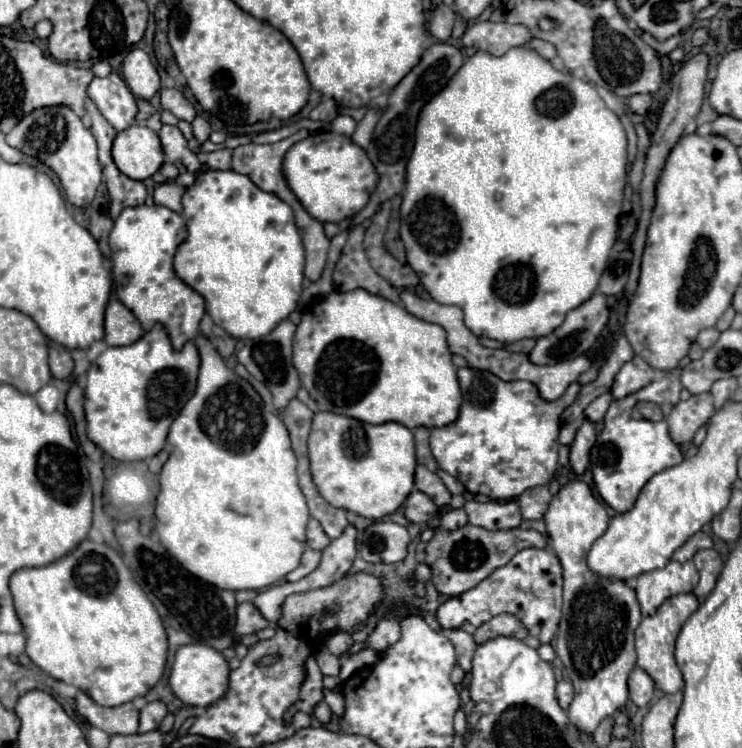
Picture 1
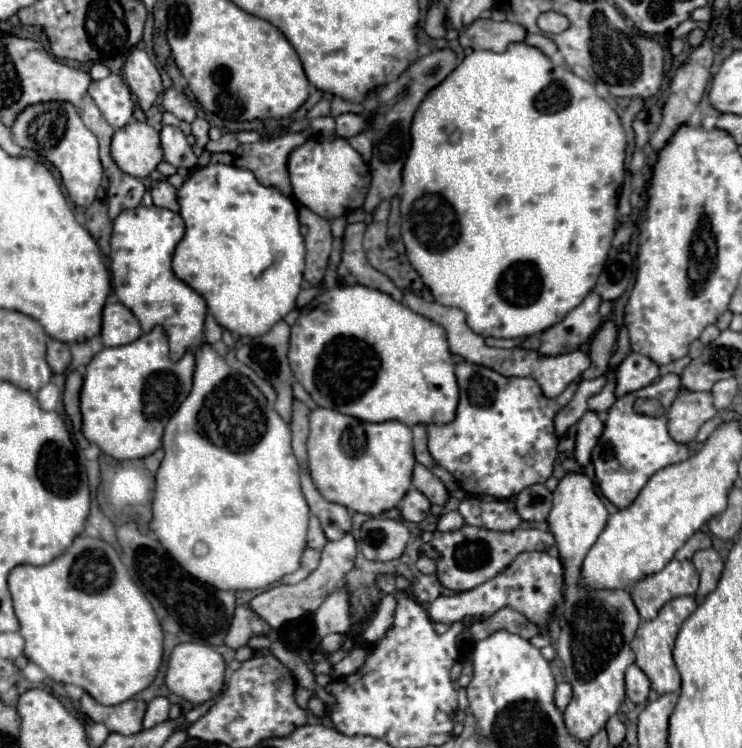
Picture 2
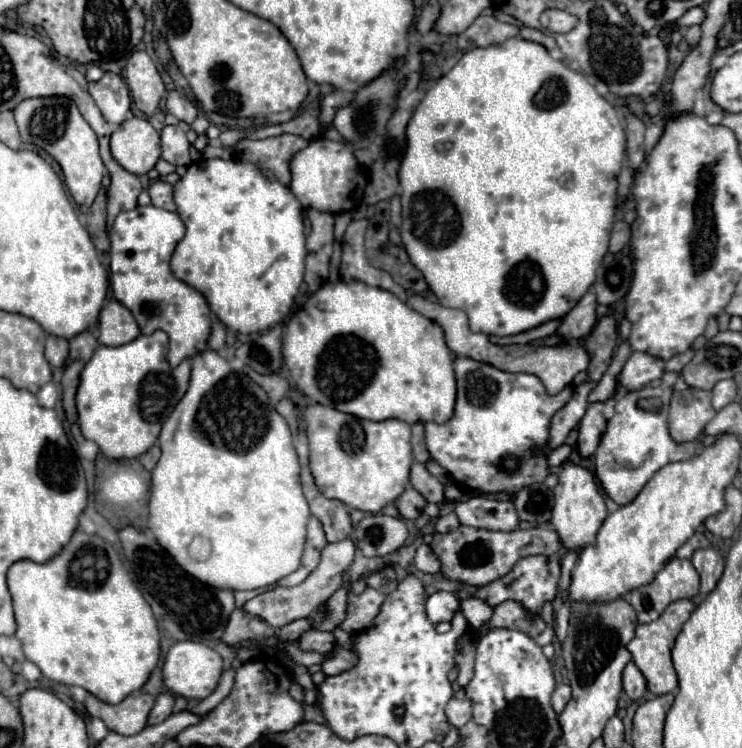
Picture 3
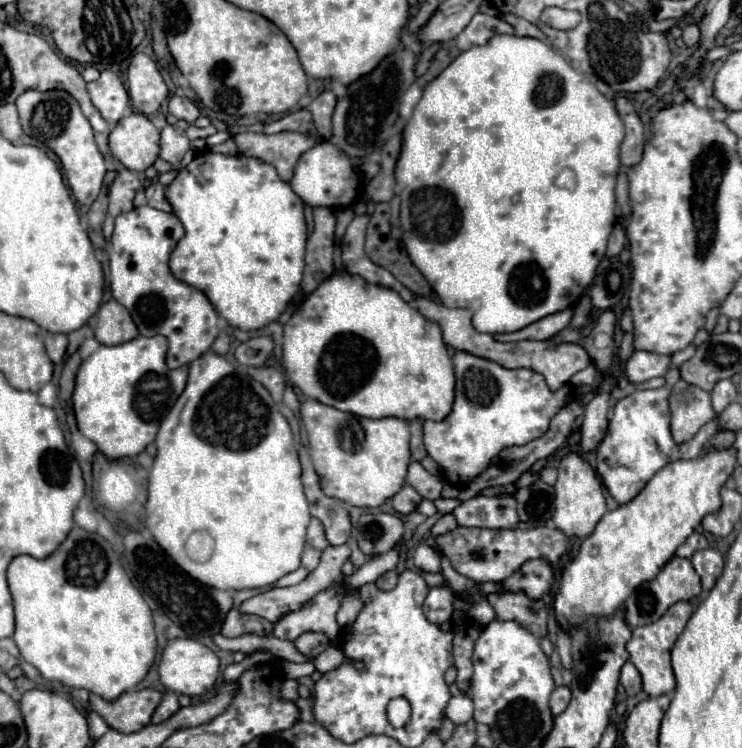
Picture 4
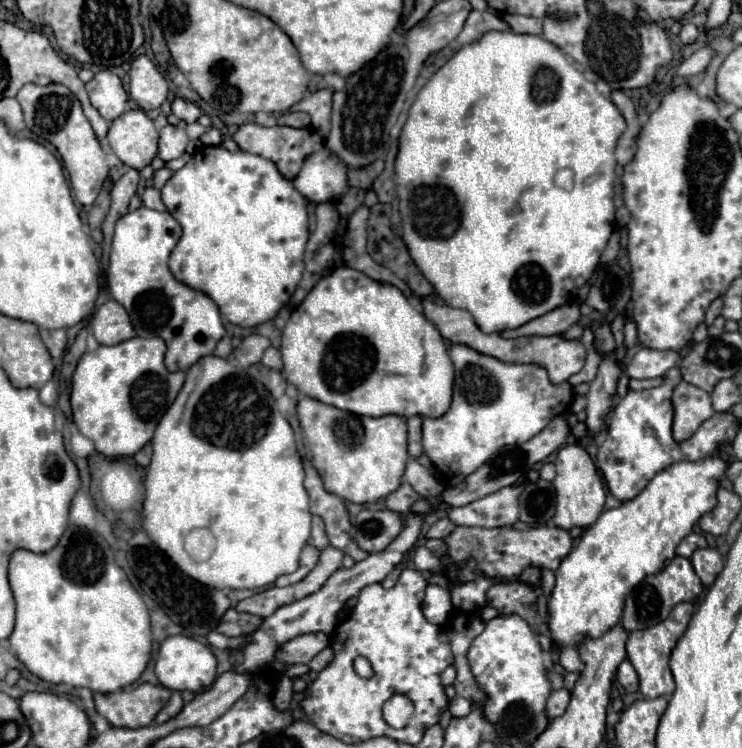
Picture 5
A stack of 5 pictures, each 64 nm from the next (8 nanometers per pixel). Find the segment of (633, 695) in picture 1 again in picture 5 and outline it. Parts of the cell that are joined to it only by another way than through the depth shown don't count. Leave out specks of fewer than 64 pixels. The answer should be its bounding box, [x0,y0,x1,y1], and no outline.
[616,660,638,692]

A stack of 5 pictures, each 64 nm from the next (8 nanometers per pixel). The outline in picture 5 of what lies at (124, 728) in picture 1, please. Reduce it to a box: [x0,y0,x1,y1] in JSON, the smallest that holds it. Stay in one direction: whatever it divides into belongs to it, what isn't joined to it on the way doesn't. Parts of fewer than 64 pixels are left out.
[94,684,170,728]

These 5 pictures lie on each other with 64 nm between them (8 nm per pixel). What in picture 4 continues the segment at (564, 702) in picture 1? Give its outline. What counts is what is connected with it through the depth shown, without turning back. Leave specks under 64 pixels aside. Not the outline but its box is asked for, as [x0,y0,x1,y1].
[550,686,570,716]

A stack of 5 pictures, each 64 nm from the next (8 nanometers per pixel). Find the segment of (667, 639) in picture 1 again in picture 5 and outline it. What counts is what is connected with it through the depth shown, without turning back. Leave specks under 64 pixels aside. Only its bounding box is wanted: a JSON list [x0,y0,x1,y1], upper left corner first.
[626,602,694,698]

